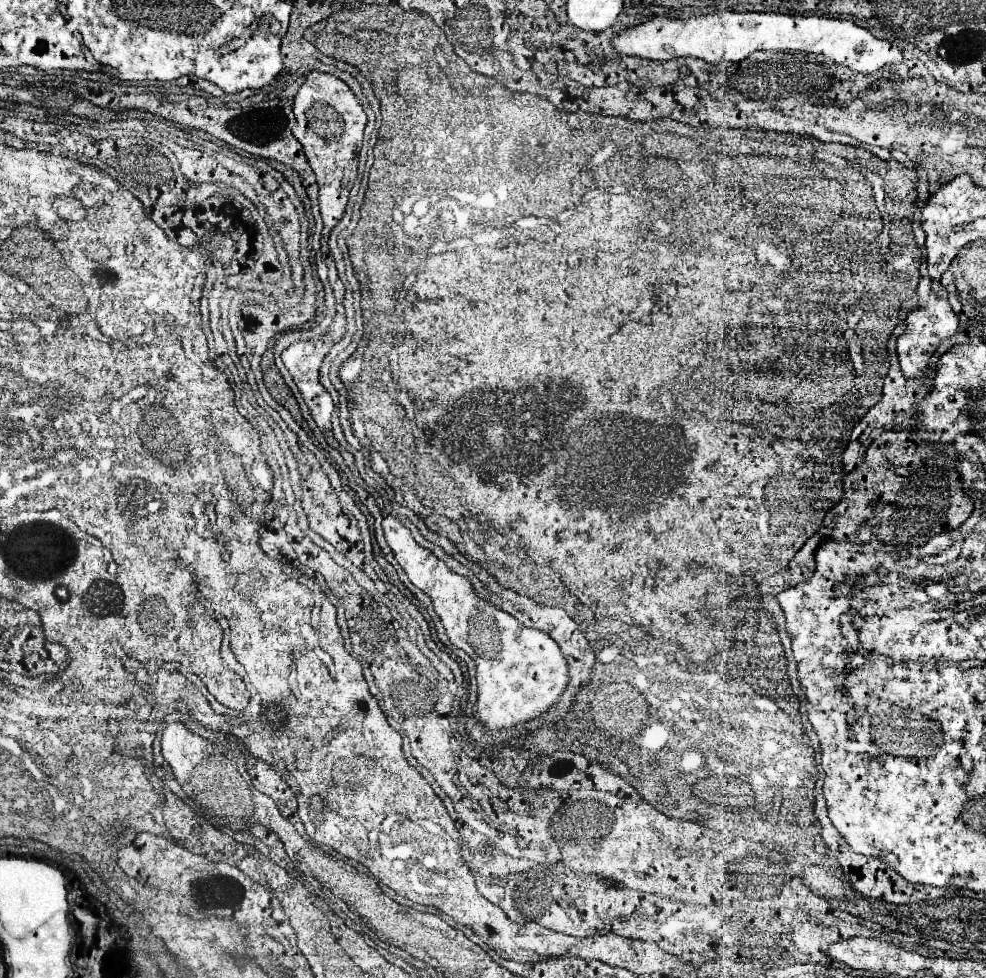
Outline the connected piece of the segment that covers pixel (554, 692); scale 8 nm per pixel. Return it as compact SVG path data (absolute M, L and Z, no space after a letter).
M386 515L382 529L386 543L408 579L432 599L432 607L446 629L450 643L470 655L476 663L478 691L472 717L486 733L542 719L562 699L570 683L568 663L556 641L548 637L548 633L520 625L512 615L480 599L466 577L452 573L428 549L416 545L410 531L396 517Z

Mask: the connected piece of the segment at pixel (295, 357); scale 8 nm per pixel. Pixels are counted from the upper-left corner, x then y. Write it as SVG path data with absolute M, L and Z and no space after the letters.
M326 249L326 253L324 253L324 259L326 259L326 265L328 265L328 269L330 269L330 285L332 285L334 297L336 297L336 317L334 317L334 323L332 323L330 331L328 331L326 335L318 337L318 339L292 343L288 349L282 351L282 361L284 361L286 369L290 371L294 383L298 385L298 389L300 389L300 393L302 393L302 397L304 397L304 401L306 401L310 413L312 413L312 419L318 423L318 427L320 427L322 431L330 431L330 417L332 417L332 413L334 413L334 403L332 403L330 393L328 393L328 391L320 385L320 381L318 381L318 369L320 369L320 365L322 365L322 359L324 359L326 353L330 351L330 347L332 347L334 343L338 343L338 341L342 339L342 335L346 333L346 313L344 313L344 305L342 305L342 301L344 301L344 285L342 285L342 281L338 279L336 265L334 265L334 259L332 259L332 255L330 255L328 249Z

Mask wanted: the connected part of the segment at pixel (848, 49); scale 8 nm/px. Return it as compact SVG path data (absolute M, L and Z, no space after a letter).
M720 11L686 21L654 17L632 29L626 29L614 39L614 49L620 55L638 55L654 61L668 61L674 57L698 57L708 63L742 61L754 51L804 51L822 53L834 63L852 69L854 73L876 73L884 65L900 63L906 59L900 47L876 39L868 29L858 27L854 21L828 19L828 17L800 17L780 13L734 13Z

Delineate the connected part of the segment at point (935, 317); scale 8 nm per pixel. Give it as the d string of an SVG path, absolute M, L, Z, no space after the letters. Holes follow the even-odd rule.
M932 291L930 299L926 301L926 305L922 305L922 307L914 309L912 313L908 313L908 317L906 317L906 331L898 337L898 357L900 357L900 367L902 367L902 371L904 371L906 377L912 377L912 379L926 377L926 367L928 367L928 361L930 361L932 353L936 351L936 345L942 339L952 337L956 333L958 317L950 309L950 305L944 305L944 303L946 301L940 299ZM940 307L942 307L942 311L948 311L948 313L922 313L922 311L940 311Z

